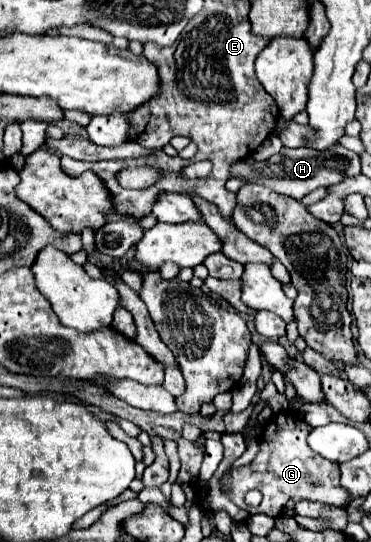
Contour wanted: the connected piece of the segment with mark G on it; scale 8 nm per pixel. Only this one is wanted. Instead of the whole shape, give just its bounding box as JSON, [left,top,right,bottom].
[220,412,346,516]

